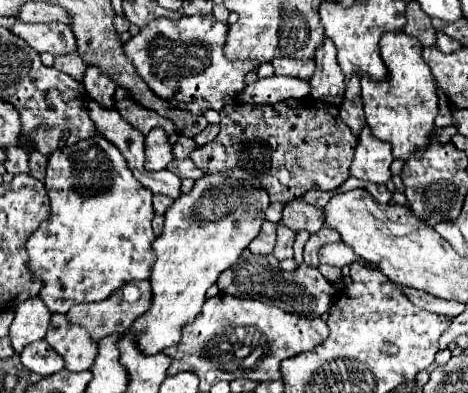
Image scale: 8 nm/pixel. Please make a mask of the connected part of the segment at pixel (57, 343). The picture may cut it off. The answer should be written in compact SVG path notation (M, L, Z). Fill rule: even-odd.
M52 314L44 340L64 358L64 366L70 372L90 370L98 354L98 344L90 338L90 334L80 326L68 324L62 314Z

